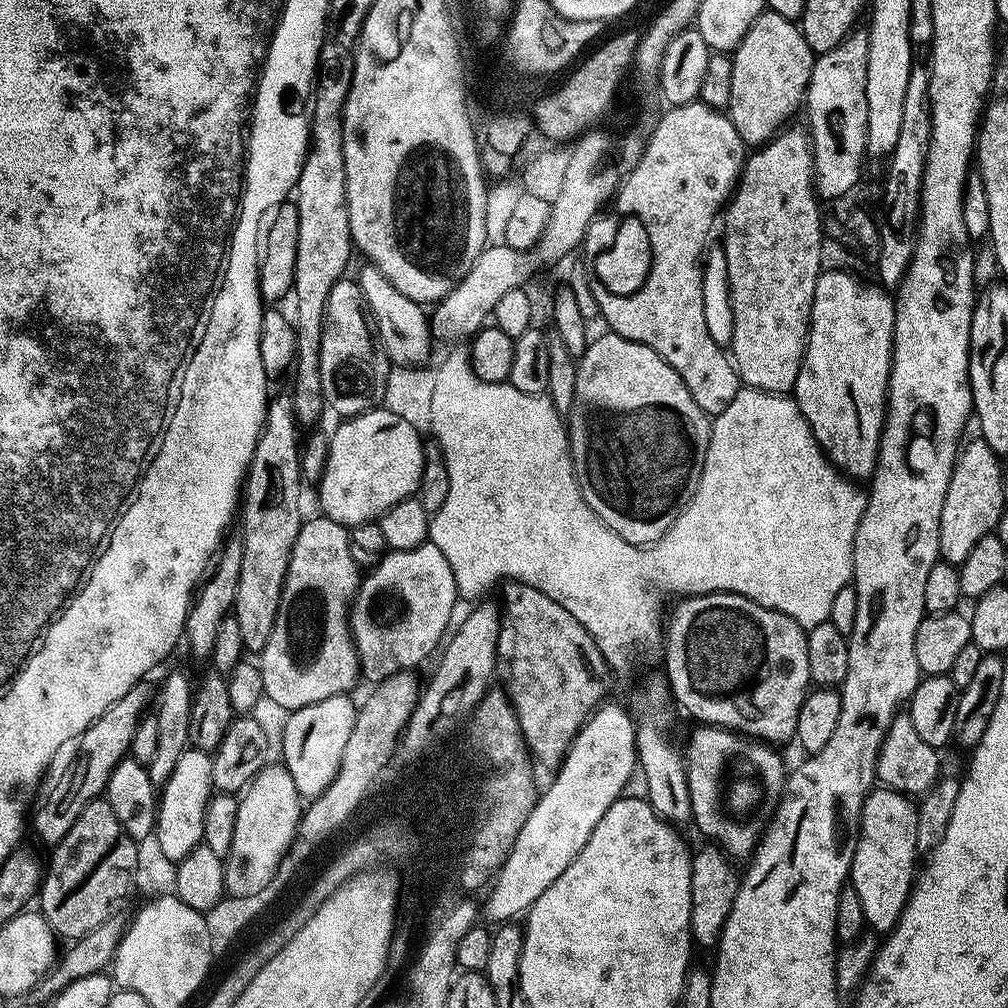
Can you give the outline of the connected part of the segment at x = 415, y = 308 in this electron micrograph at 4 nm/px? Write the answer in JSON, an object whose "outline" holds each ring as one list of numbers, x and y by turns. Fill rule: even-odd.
{"outline":[[365,266,358,275,358,283,364,303,367,304,367,315,374,325,375,335,378,337,379,346,383,349,385,356,393,365,424,366,428,360,428,336,430,337,430,320,425,309,415,304,402,290,394,290,394,286,384,277,377,268]]}

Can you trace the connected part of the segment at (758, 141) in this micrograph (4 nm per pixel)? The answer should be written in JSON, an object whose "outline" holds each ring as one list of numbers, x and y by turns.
{"outline":[[765,10,746,30,742,42,731,53,734,71,730,77,730,102,726,115,732,121,734,130,744,139,745,145,763,146,789,123,796,111,801,111,806,100,814,53,806,38,800,33,796,20,787,20,782,14]]}

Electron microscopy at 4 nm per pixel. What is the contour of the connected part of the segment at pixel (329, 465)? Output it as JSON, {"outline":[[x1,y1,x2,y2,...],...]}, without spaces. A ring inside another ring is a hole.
{"outline":[[388,406,372,407,340,423,330,432,328,456,318,483,319,511,352,530,355,524,382,517,419,489,426,444,420,441,418,428]]}

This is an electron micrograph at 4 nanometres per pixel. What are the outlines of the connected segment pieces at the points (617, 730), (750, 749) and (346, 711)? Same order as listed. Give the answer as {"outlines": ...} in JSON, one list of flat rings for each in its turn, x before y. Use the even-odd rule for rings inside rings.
{"outlines":[[[611,702,601,704,578,730,556,775,537,795,536,804,525,819,525,824,518,830,517,838,498,870,495,882,497,878,498,880,485,906,484,904,482,906,483,913,485,910,490,919,496,920,495,923,509,921,514,918,512,916,526,912,555,878,566,870,566,866,570,866,570,862,578,858,578,850,586,846,594,826,602,822,602,814,606,814,606,810,610,810,612,803,625,795,627,788,624,787,627,786,632,772,634,776,637,771,638,761,636,759,636,722,633,713,625,705,624,708,620,704,611,704]],[[696,726,688,736,686,771,692,824,705,836,705,841,717,846,733,861,743,861,756,851,780,803,786,767,776,752,779,751,765,741,742,736,729,728]],[[348,694,322,698,322,702,294,708,287,713,282,763,288,768,291,778,294,778,301,797,318,797,330,786,330,782,334,782,338,766,342,762,342,749,345,748,356,721,358,704,352,698]]]}

